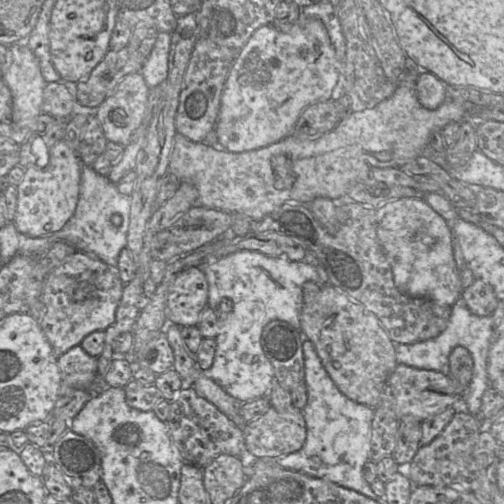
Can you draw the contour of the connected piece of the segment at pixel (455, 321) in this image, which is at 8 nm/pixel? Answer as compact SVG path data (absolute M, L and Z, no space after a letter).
M460 297L451 307L451 316L445 330L437 337L412 344L395 343L395 357L397 364L404 364L418 369L439 371L449 376L449 355L451 351L462 346L471 354L473 371L471 381L462 396L461 408L475 417L481 416L482 396L489 388L487 373L489 349L494 340L493 320L491 316L476 316Z

